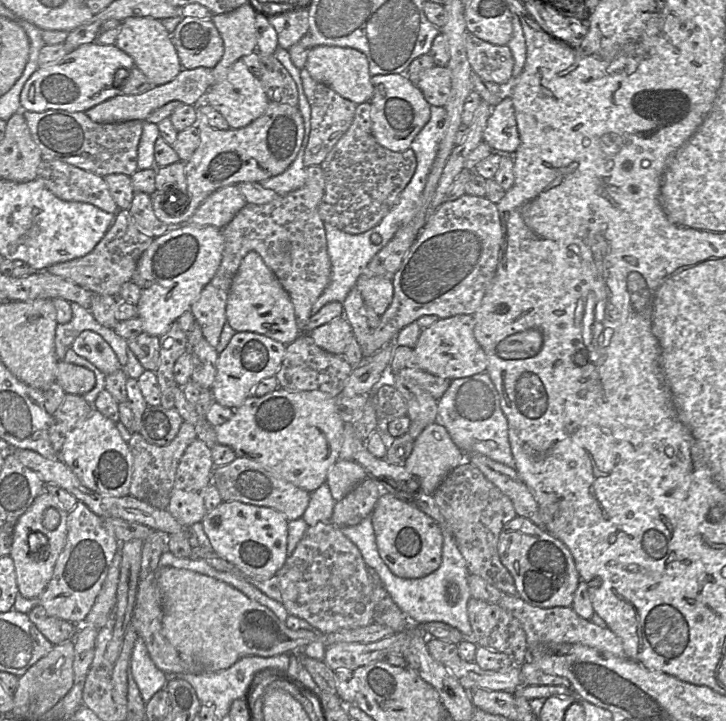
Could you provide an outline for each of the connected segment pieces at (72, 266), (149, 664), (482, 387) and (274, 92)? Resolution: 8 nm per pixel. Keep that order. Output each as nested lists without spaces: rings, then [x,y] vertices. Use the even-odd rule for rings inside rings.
[[[119,209],[112,225],[90,253],[54,264],[44,271],[69,280],[92,293],[118,297],[122,285],[132,280],[139,259],[153,240],[154,237],[143,232],[136,224],[129,209]]]
[[[137,637],[133,646],[131,672],[145,704],[157,691],[165,689],[167,674],[154,665],[140,637]]]
[[[486,371],[450,382],[438,400],[437,422],[446,428],[452,441],[466,457],[482,454],[505,465],[514,465],[507,418],[502,411],[497,389]]]
[[[260,55],[262,64],[261,84],[269,102],[298,107],[297,86],[286,68],[274,55]]]

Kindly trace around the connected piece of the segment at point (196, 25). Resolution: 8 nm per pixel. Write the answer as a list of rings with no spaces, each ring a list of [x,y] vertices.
[[[183,18],[171,37],[184,69],[213,69],[224,54],[223,39],[210,18]]]

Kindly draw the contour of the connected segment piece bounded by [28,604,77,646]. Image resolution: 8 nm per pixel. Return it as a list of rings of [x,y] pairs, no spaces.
[[[37,604],[28,613],[31,622],[54,646],[74,640],[77,626],[71,622],[50,616],[45,609]]]

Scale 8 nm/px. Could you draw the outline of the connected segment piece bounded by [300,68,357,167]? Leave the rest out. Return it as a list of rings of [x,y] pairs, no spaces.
[[[300,70],[303,90],[311,108],[311,130],[308,144],[304,153],[304,165],[320,165],[330,150],[350,127],[357,104],[340,96],[324,84],[315,81],[306,70]]]

